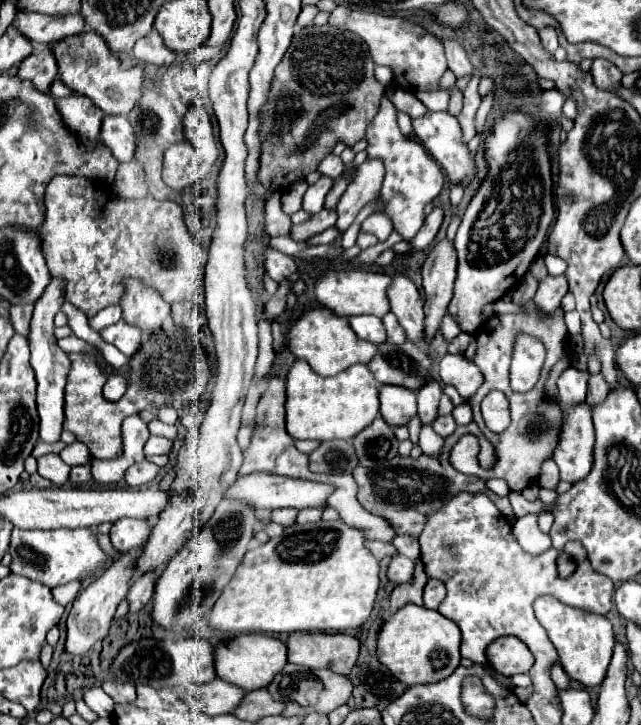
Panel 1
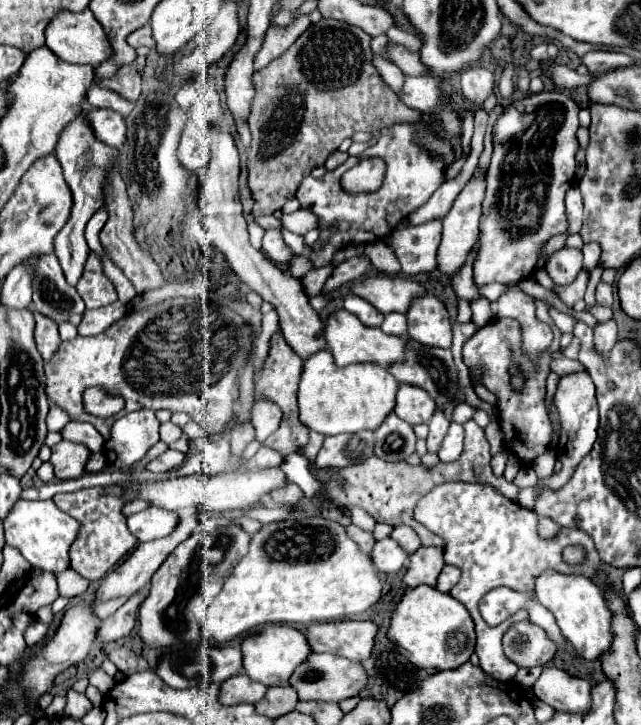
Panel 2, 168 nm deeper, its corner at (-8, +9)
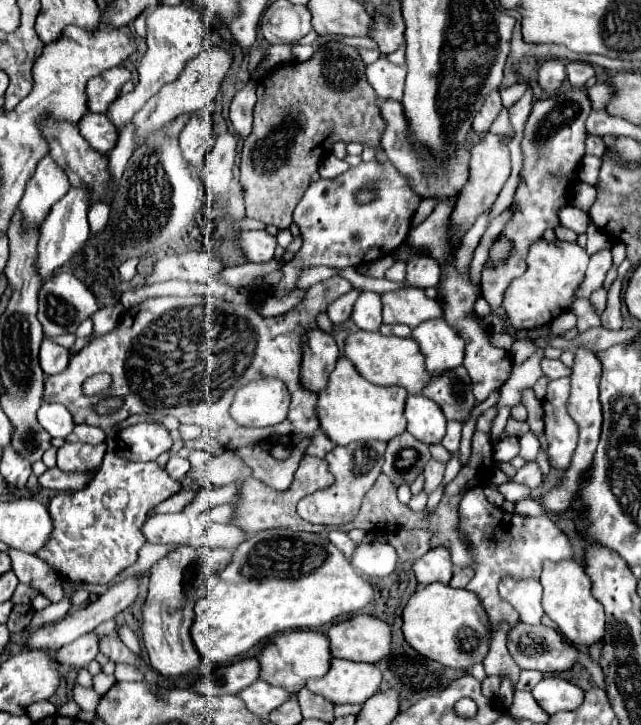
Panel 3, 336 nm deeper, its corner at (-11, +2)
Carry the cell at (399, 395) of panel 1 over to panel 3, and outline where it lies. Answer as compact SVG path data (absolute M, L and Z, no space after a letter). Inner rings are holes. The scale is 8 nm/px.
M409 394L405 404L407 432L425 444L441 442L445 436L445 416L441 408L423 394Z

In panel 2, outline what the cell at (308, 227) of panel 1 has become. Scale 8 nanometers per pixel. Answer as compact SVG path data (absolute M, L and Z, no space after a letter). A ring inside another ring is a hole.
M300 209L292 215L282 215L282 227L304 237L310 229L316 229L316 217L312 217L312 213L304 213L304 209Z

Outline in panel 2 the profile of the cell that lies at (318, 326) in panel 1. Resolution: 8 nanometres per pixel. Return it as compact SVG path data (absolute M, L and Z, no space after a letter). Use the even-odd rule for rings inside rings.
M340 309L328 317L326 329L324 329L326 341L328 341L328 351L334 355L336 365L344 367L350 363L376 363L390 367L394 363L404 363L404 349L406 349L406 337L396 337L396 335L386 335L380 329L366 327L360 323L360 319L346 309Z

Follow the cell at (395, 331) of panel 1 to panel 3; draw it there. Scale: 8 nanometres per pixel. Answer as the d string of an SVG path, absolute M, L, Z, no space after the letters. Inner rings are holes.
M383 324L383 326L379 328L379 332L381 332L383 336L399 336L399 338L409 338L409 336L411 336L411 328L405 326L405 324L393 324L393 326Z

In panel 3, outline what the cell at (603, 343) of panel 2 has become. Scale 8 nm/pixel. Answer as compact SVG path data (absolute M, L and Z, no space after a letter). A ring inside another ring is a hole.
M617 278L609 290L609 300L607 300L607 308L601 316L601 326L607 330L619 330L621 328L621 302L619 302L619 294L621 294L621 278Z

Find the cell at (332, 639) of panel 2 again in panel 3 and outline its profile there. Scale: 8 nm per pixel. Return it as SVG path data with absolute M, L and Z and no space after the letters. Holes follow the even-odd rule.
M359 614L327 630L333 658L375 664L389 654L391 626L379 618Z

